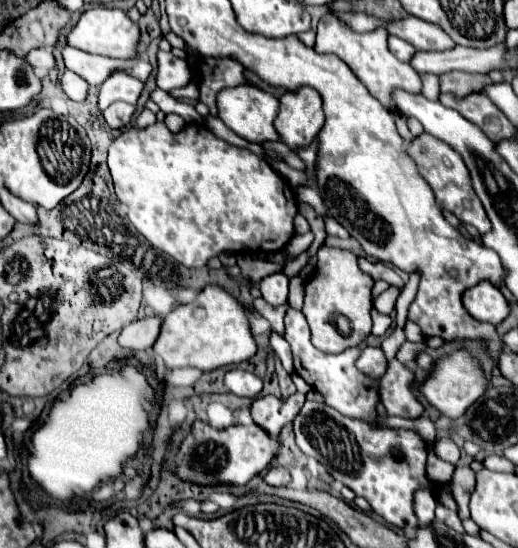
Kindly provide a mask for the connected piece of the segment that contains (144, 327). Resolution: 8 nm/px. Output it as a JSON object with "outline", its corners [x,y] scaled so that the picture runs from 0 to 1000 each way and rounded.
{"outline":[[[286,577],[263,588],[251,588],[236,606],[232,606],[232,631],[251,635],[251,639],[282,639],[293,631],[309,609],[313,580],[309,577]]]}

